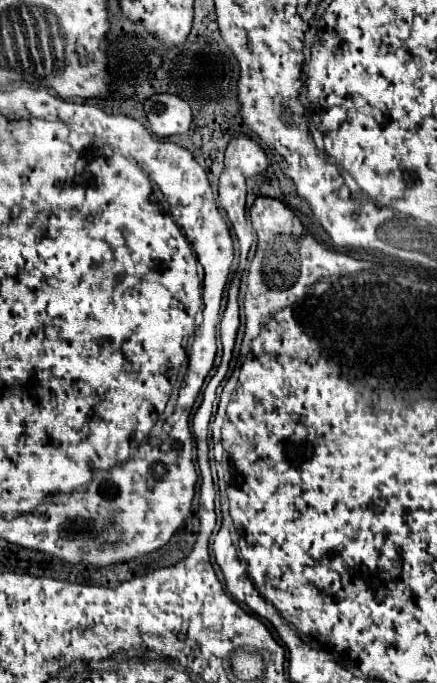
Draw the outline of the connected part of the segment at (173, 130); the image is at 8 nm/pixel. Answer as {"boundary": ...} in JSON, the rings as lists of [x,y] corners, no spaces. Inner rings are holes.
{"boundary":[[[162,93],[144,101],[144,113],[150,123],[150,131],[156,137],[170,137],[186,133],[192,123],[192,111],[178,95]]]}

